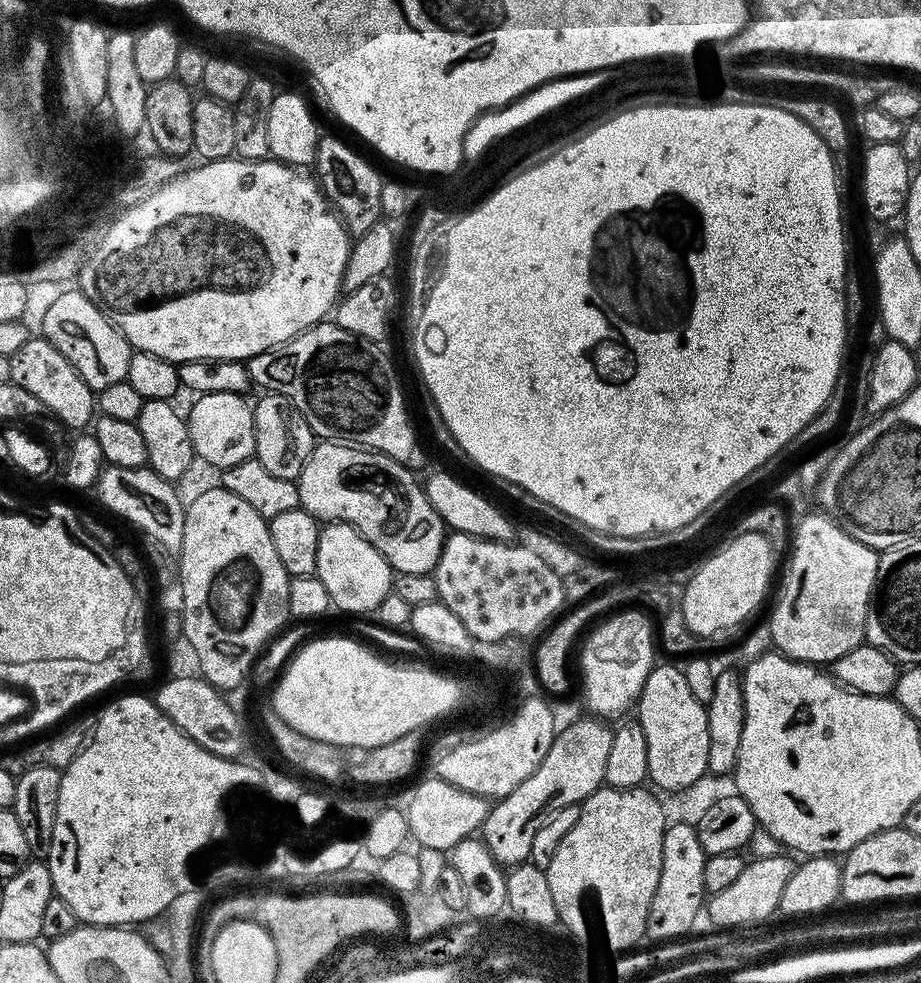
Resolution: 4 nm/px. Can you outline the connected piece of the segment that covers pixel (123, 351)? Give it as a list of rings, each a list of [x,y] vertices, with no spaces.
[[[83,291],[62,294],[50,305],[46,311],[43,339],[49,340],[78,370],[78,374],[98,394],[106,386],[114,386],[118,382],[128,379],[130,358],[133,347],[128,339],[117,330],[115,324],[105,316],[90,296],[85,296]]]

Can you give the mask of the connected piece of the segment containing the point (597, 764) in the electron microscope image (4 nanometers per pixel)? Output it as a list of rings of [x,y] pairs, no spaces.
[[[587,718],[588,720],[576,720],[573,724],[568,724],[559,729],[555,740],[552,741],[550,750],[546,758],[526,778],[526,782],[521,782],[514,790],[510,790],[508,796],[495,801],[489,807],[488,817],[484,820],[482,829],[482,839],[489,848],[490,854],[501,866],[515,866],[525,863],[528,860],[528,851],[534,843],[534,834],[546,823],[558,810],[562,810],[571,804],[583,804],[585,798],[594,794],[604,784],[606,774],[606,757],[610,755],[610,742],[612,741],[613,729],[607,728],[605,721],[600,718]]]

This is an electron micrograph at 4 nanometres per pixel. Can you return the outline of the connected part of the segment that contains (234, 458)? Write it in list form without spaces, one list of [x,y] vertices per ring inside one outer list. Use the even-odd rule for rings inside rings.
[[[238,392],[197,395],[193,399],[196,401],[193,402],[192,409],[186,412],[192,451],[215,470],[238,466],[238,462],[246,462],[255,457],[252,404],[244,399]]]

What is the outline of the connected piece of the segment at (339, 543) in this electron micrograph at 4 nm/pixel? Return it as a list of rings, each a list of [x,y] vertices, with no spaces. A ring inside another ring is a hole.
[[[332,522],[321,531],[315,577],[320,579],[333,609],[375,613],[377,606],[394,588],[394,569],[373,544],[350,524]]]

